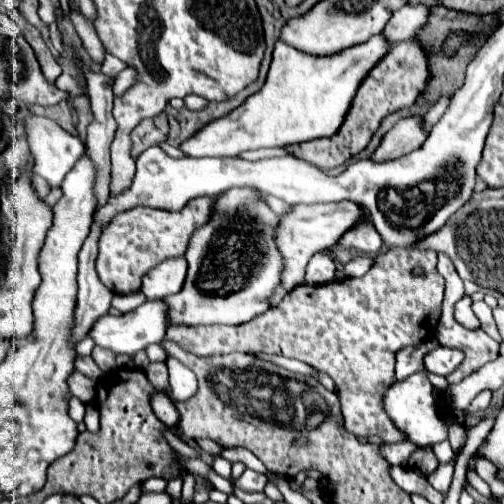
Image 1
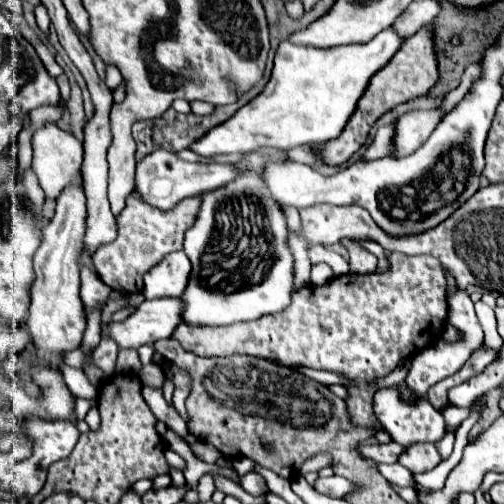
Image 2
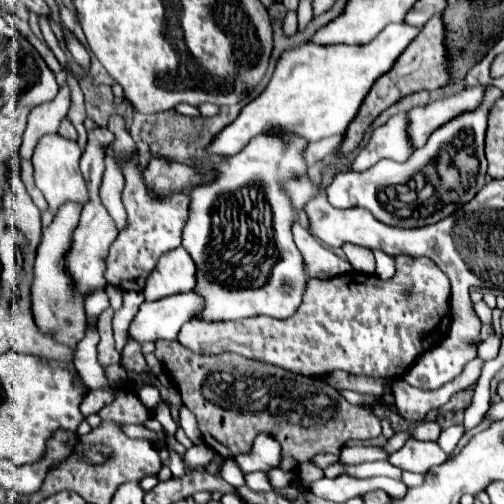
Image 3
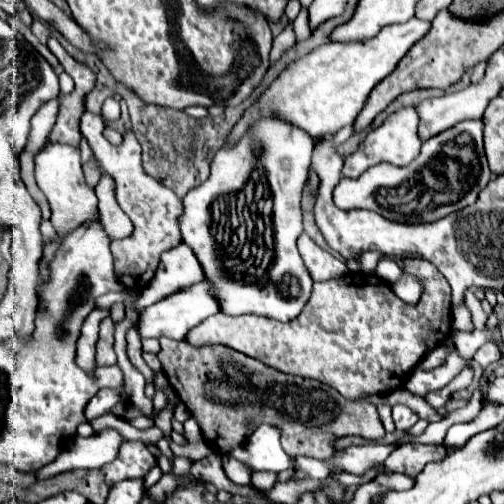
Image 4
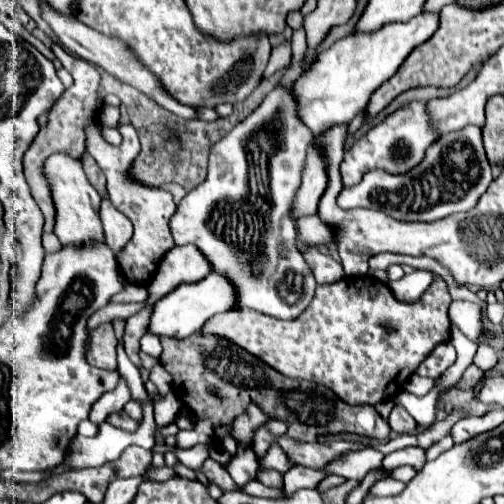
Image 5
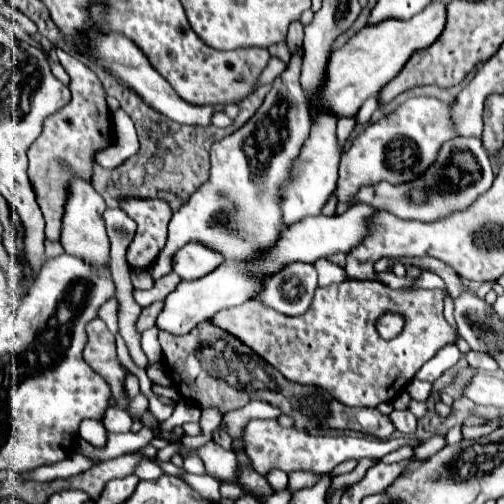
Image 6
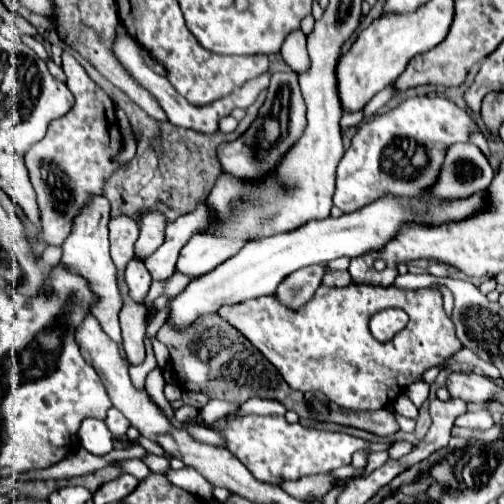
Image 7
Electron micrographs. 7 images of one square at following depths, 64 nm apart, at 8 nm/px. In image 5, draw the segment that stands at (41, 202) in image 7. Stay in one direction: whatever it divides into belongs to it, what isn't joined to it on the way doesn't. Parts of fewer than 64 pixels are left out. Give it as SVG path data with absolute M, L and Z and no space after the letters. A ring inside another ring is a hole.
M52 44L52 52L54 56L62 62L62 66L72 74L74 84L60 96L60 100L54 104L54 108L50 110L50 120L46 124L46 128L42 128L38 132L38 136L34 138L34 142L30 144L30 148L24 154L24 176L26 182L30 186L32 198L36 200L36 204L40 206L42 214L44 214L44 230L50 232L52 224L54 224L54 208L52 208L52 200L48 196L48 186L44 184L44 180L40 178L40 162L50 156L50 152L68 152L70 156L82 156L86 150L86 134L84 134L84 126L98 116L98 106L96 106L96 92L98 92L98 82L100 82L100 74L96 72L96 68L92 64L88 64L86 60L68 54L60 44Z

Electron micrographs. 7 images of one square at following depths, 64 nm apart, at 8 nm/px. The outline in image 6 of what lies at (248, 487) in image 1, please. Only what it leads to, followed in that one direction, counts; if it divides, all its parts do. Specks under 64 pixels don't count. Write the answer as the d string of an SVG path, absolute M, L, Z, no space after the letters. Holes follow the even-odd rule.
M270 470L266 476L266 482L274 488L274 490L284 490L286 488L286 484L288 484L288 478L286 478L286 472L282 472L282 470Z

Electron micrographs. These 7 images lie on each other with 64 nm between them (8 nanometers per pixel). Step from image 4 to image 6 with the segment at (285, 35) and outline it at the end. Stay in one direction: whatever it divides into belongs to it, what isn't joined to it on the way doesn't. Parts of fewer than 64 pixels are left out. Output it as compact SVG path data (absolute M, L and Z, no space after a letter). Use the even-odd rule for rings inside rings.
M272 56L270 62L268 62L268 66L266 66L266 70L260 74L260 80L258 80L256 88L258 88L258 86L264 86L264 84L270 84L270 82L272 82L276 76L280 76L284 70L286 70L286 62L280 60L278 56Z

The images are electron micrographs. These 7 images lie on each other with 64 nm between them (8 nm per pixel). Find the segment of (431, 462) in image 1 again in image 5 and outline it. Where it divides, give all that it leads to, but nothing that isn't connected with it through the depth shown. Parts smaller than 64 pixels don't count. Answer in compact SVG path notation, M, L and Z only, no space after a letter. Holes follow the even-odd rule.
M402 448L402 450L390 452L388 456L384 456L384 462L382 462L386 470L394 470L400 466L412 466L416 472L424 464L426 464L426 450L422 448Z

